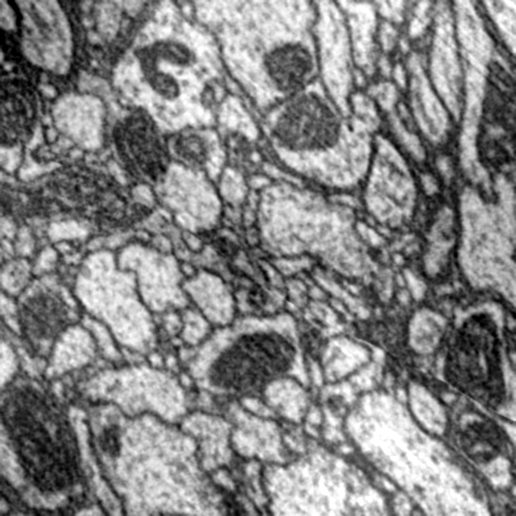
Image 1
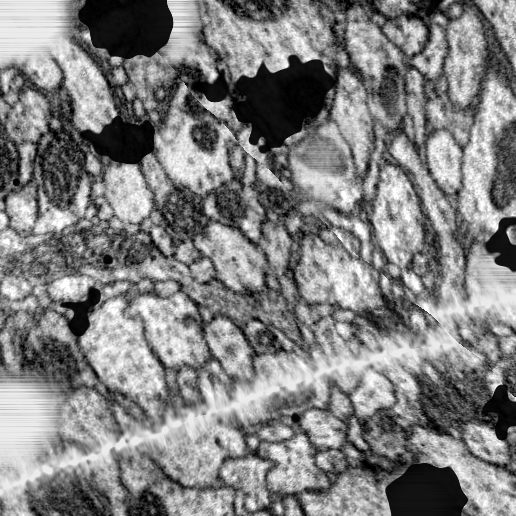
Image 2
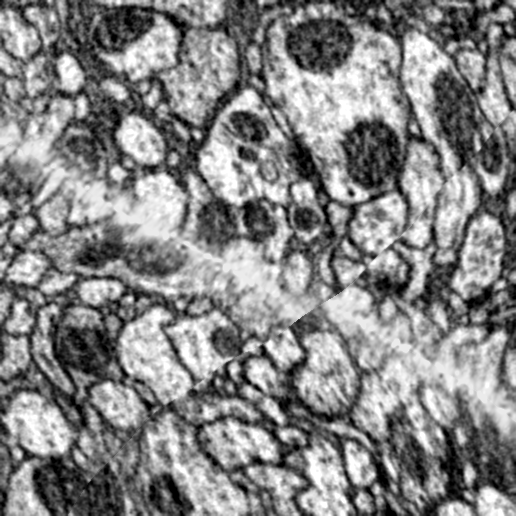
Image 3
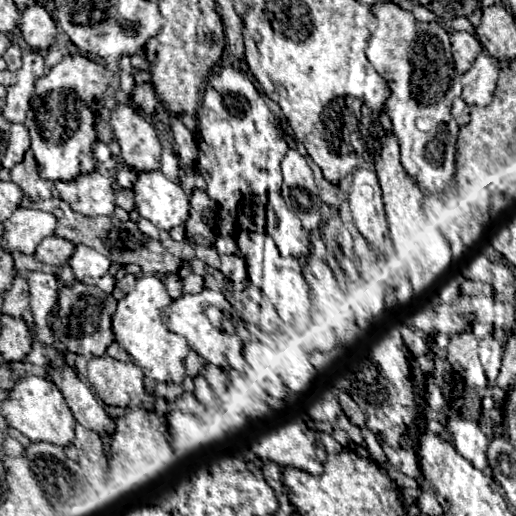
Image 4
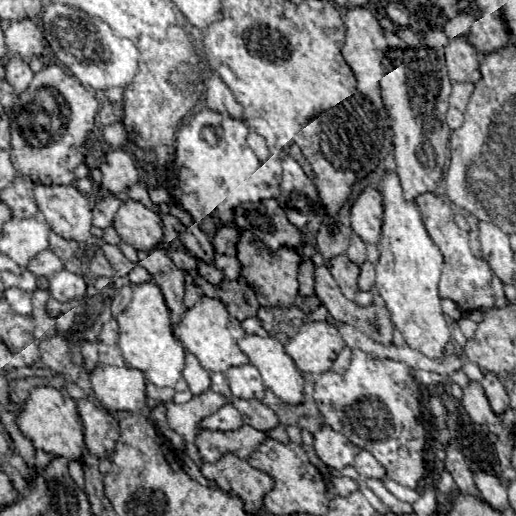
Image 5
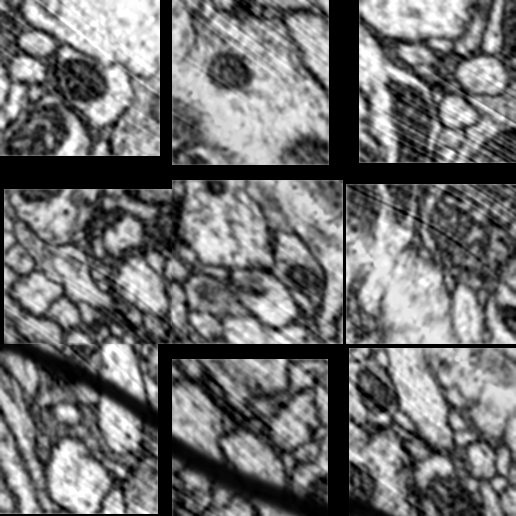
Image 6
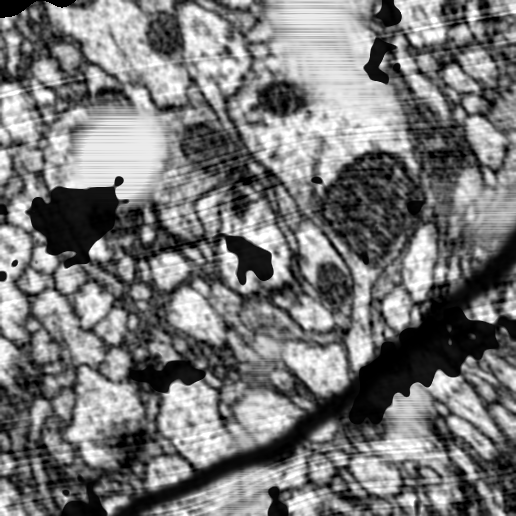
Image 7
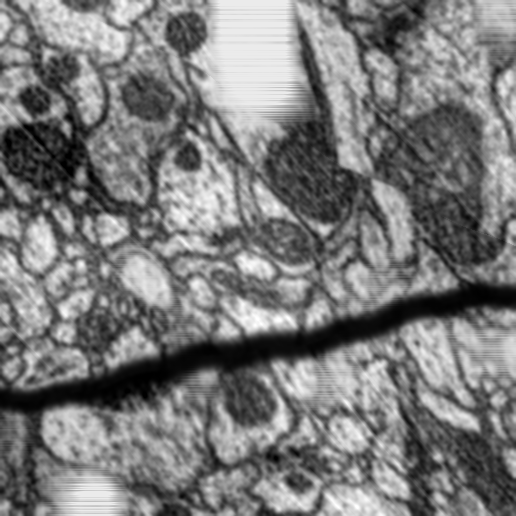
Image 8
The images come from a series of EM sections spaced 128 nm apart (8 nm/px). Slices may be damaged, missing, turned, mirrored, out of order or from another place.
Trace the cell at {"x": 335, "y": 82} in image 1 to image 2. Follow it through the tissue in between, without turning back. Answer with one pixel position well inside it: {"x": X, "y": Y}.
{"x": 352, "y": 114}

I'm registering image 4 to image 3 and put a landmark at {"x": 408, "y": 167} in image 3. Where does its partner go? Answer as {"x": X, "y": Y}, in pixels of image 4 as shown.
{"x": 374, "y": 130}

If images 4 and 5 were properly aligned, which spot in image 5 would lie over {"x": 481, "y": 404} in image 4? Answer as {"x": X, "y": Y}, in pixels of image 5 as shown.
{"x": 489, "y": 436}

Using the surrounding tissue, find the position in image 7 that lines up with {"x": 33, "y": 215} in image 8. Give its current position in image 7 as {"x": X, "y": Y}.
{"x": 100, "y": 265}

